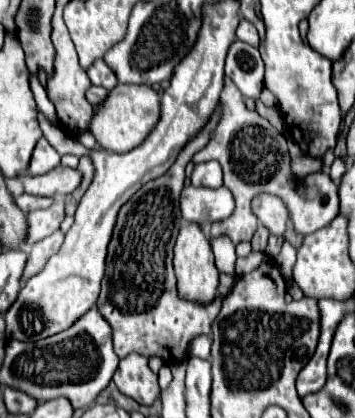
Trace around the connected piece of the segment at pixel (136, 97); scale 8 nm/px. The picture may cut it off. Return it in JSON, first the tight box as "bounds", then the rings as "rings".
{"bounds":[89,84,161,152],"rings":[[[117,84],[109,92],[105,104],[95,110],[89,130],[93,132],[101,148],[111,152],[129,152],[145,142],[149,130],[153,130],[153,126],[157,124],[157,118],[161,118],[159,92],[145,84]]]}

